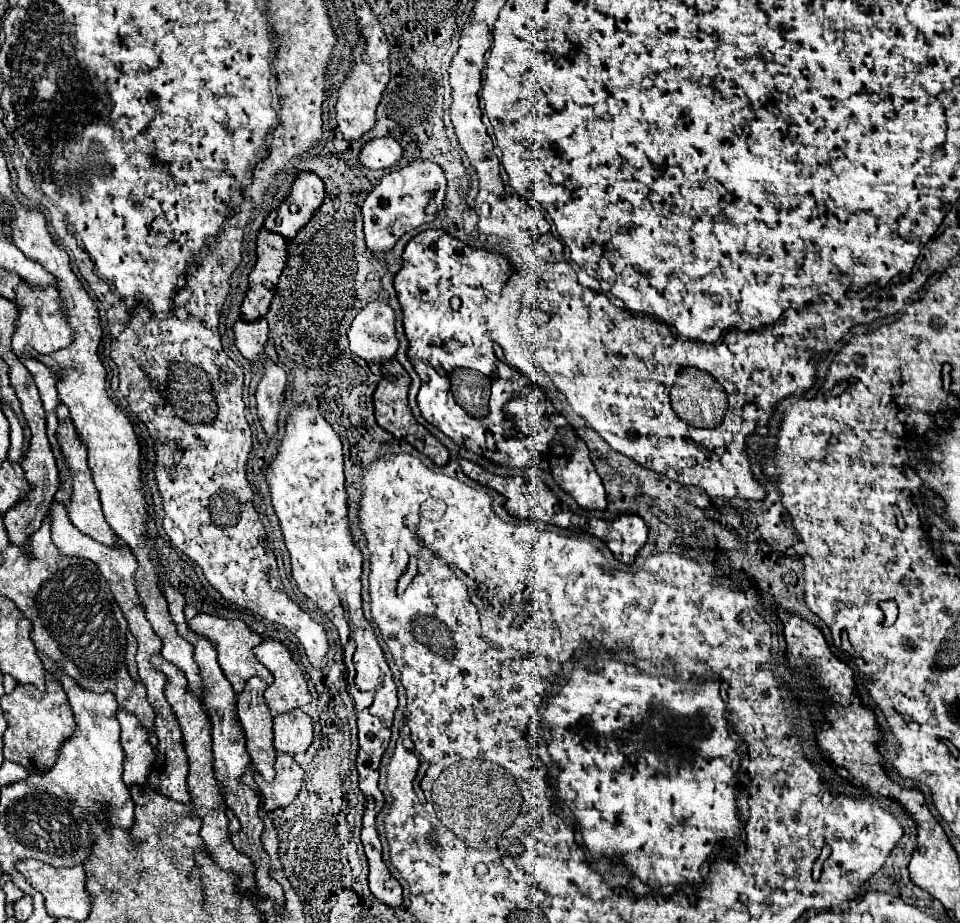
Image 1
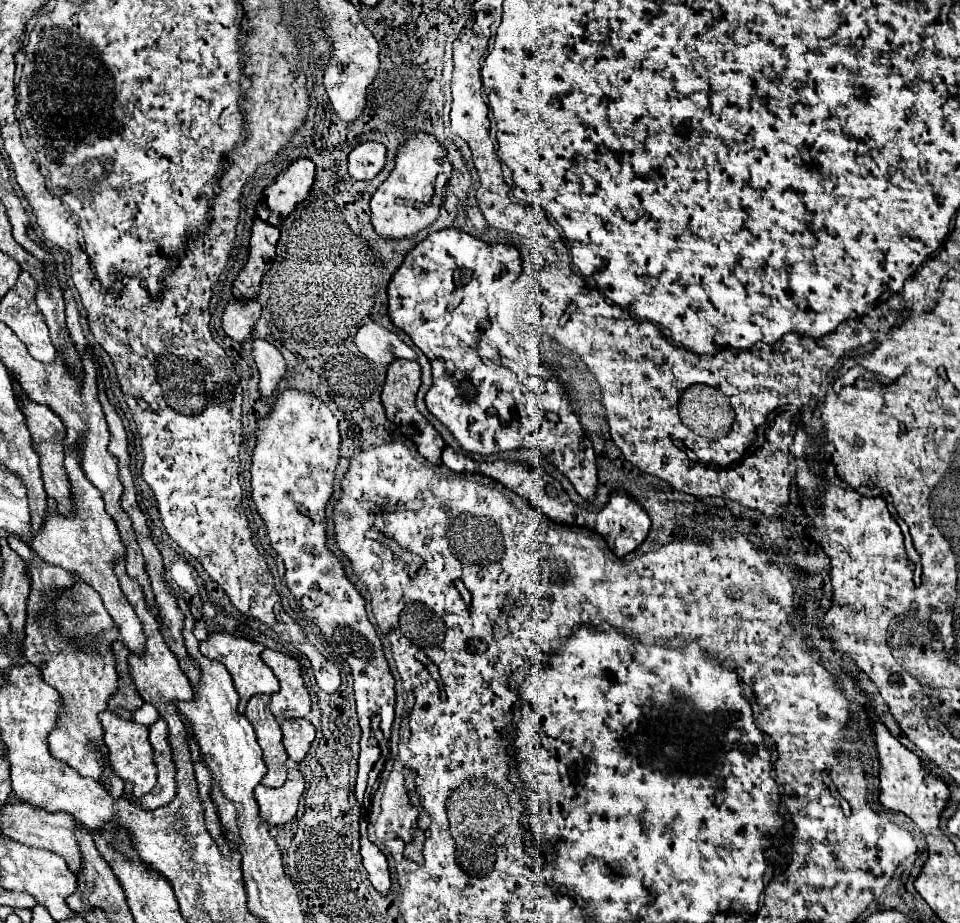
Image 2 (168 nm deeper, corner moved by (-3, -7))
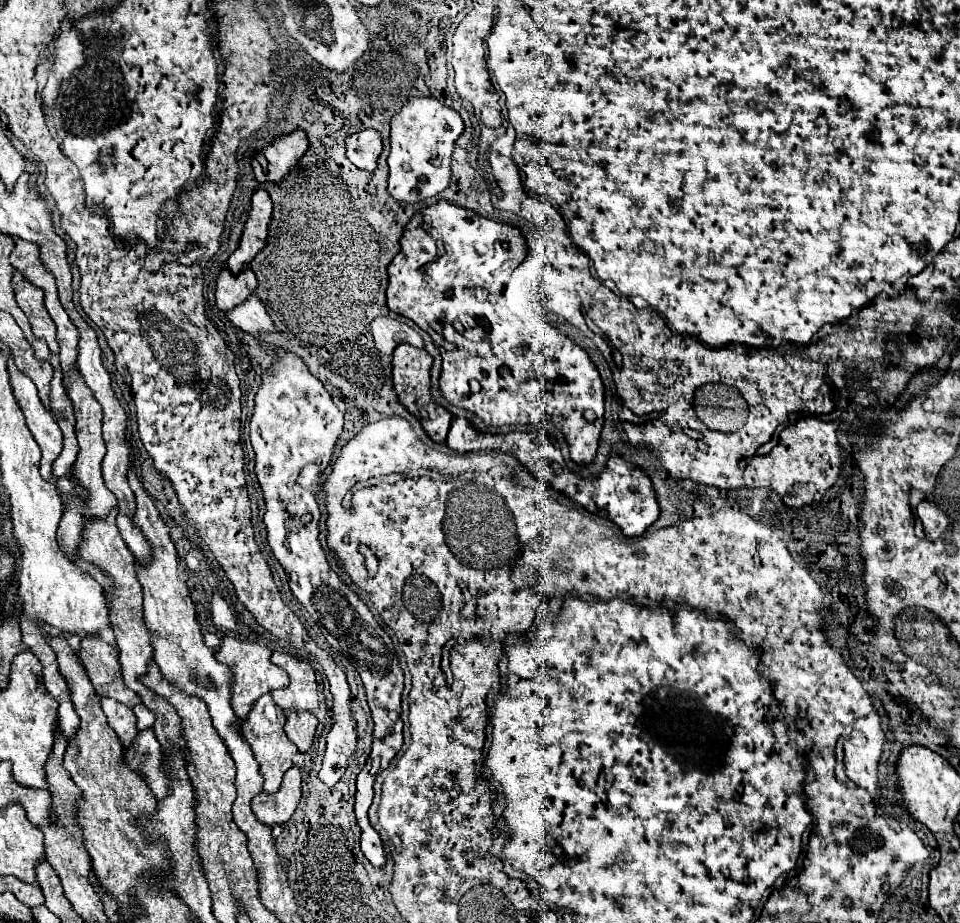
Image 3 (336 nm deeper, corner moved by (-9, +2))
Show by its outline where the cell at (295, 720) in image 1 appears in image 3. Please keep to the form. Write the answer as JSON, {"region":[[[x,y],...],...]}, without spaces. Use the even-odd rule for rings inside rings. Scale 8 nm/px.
{"region":[[[291,711],[287,713],[285,733],[287,737],[297,745],[299,751],[305,751],[305,747],[311,747],[311,741],[315,737],[317,729],[317,717],[307,711]]]}

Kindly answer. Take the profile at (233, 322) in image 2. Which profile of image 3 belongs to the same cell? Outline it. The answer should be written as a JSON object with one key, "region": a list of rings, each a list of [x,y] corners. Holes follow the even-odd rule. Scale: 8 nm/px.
{"region":[[[227,267],[219,271],[217,281],[215,281],[215,301],[221,311],[229,311],[243,303],[257,287],[255,273],[245,267],[239,275],[233,275]]]}

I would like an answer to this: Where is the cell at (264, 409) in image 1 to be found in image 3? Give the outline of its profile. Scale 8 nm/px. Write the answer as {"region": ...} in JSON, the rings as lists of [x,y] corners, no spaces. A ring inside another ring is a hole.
{"region":[[[255,293],[249,295],[235,309],[227,311],[227,317],[233,325],[237,325],[239,329],[243,329],[255,337],[259,337],[261,331],[273,331],[273,321],[271,321],[265,305],[261,303],[261,299]]]}

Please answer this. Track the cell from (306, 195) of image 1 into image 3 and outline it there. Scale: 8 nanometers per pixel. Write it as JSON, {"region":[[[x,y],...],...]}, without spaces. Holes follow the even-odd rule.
{"region":[[[293,129],[291,133],[273,139],[273,143],[263,149],[263,155],[267,159],[267,169],[263,169],[257,159],[251,159],[257,181],[277,183],[295,167],[295,163],[299,161],[299,157],[303,157],[307,149],[309,149],[309,141],[301,129]]]}

